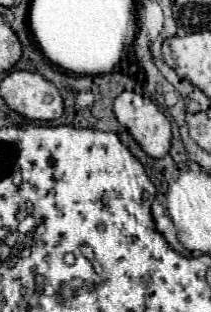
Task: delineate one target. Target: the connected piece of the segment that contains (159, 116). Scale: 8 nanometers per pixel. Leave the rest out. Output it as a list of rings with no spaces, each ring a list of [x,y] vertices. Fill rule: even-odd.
[[[125,90],[115,98],[113,112],[149,156],[163,158],[169,152],[171,122],[149,98]]]

